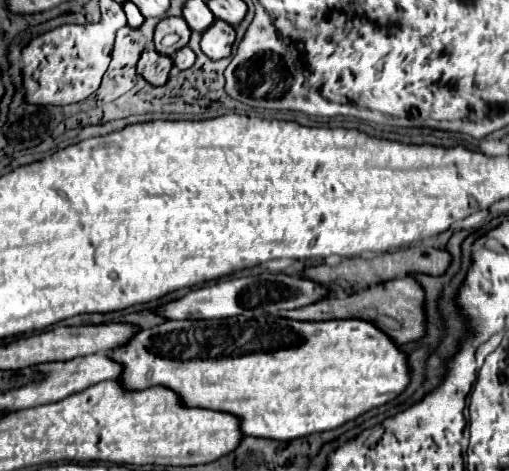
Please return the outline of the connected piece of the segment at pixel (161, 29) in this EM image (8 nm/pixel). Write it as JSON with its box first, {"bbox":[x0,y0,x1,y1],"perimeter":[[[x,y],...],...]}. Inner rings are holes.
{"bbox":[155,18,191,54],"perimeter":[[[163,18],[163,20],[157,24],[155,40],[159,40],[161,36],[165,36],[167,32],[175,32],[175,34],[179,36],[179,42],[173,44],[173,46],[169,48],[169,54],[181,50],[183,46],[187,46],[189,36],[191,36],[191,30],[189,30],[189,26],[187,26],[187,22],[185,22],[183,18]]]}

